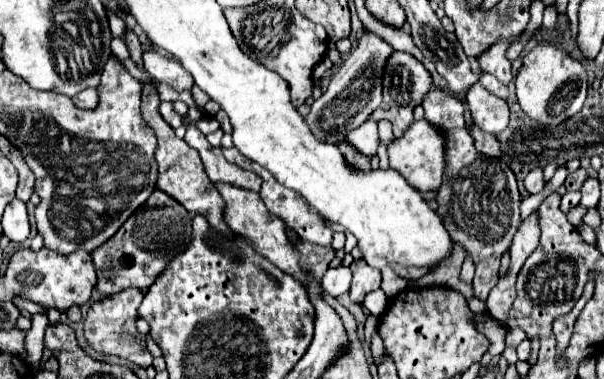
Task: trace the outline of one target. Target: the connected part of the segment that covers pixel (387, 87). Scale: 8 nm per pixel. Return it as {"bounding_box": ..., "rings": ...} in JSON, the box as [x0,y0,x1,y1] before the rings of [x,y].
{"bounding_box":[369,52,431,136],"rings":[[[393,52],[387,58],[387,68],[383,68],[383,104],[369,116],[371,120],[387,118],[393,122],[393,134],[401,136],[413,122],[413,106],[421,104],[421,98],[431,86],[431,74],[427,68],[407,52]]]}

